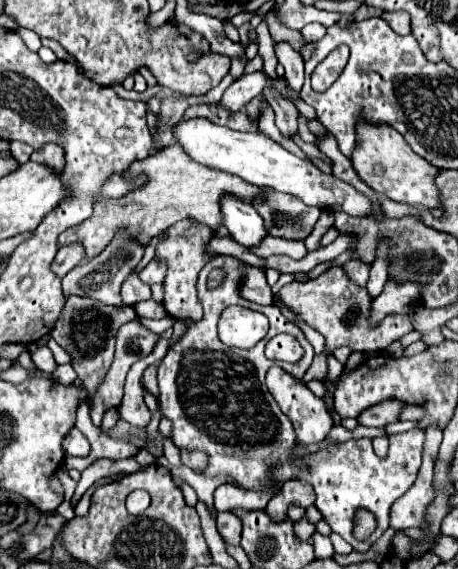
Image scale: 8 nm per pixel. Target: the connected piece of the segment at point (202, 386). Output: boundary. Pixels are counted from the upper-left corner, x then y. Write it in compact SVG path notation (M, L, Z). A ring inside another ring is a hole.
M215 254L205 268L199 272L197 280L197 296L205 310L201 322L189 322L185 334L169 346L165 358L157 366L157 386L159 386L159 406L161 414L173 422L171 440L179 450L199 450L207 454L207 468L201 470L203 476L229 476L235 480L235 486L243 490L261 492L265 488L273 490L273 496L281 492L285 478L301 480L313 486L317 496L317 510L321 512L323 520L331 526L331 530L343 536L355 552L367 552L373 542L389 528L389 508L391 504L401 498L415 482L417 472L423 460L423 446L425 446L425 430L415 426L401 434L389 436L389 454L381 460L371 446L369 438L357 438L347 442L329 442L325 448L305 454L303 458L293 456L297 448L295 428L291 420L281 412L275 398L269 394L265 384L265 374L277 362L265 358L263 348L265 344L281 332L293 334L299 344L303 346L303 358L295 364L281 362L281 366L303 378L307 366L311 364L315 352L311 344L305 340L303 332L289 322L279 308L273 306L259 306L241 296L241 284L245 270L249 266L225 254ZM213 268L223 268L227 280L215 288L207 290L207 276ZM239 304L249 310L257 310L269 318L269 332L267 336L249 350L229 348L221 344L217 336L217 320L221 312L231 306ZM363 506L377 516L377 530L369 540L357 542L353 540L353 512Z

